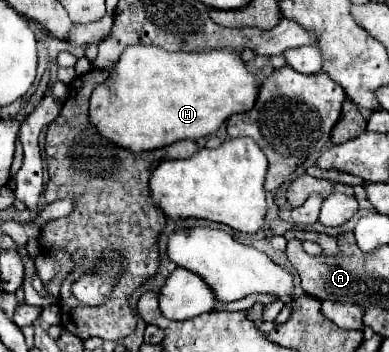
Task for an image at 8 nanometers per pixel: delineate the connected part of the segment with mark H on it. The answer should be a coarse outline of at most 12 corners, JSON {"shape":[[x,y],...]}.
{"shape":[[131,46],[89,118],[131,152],[215,134],[261,84],[231,48]]}

